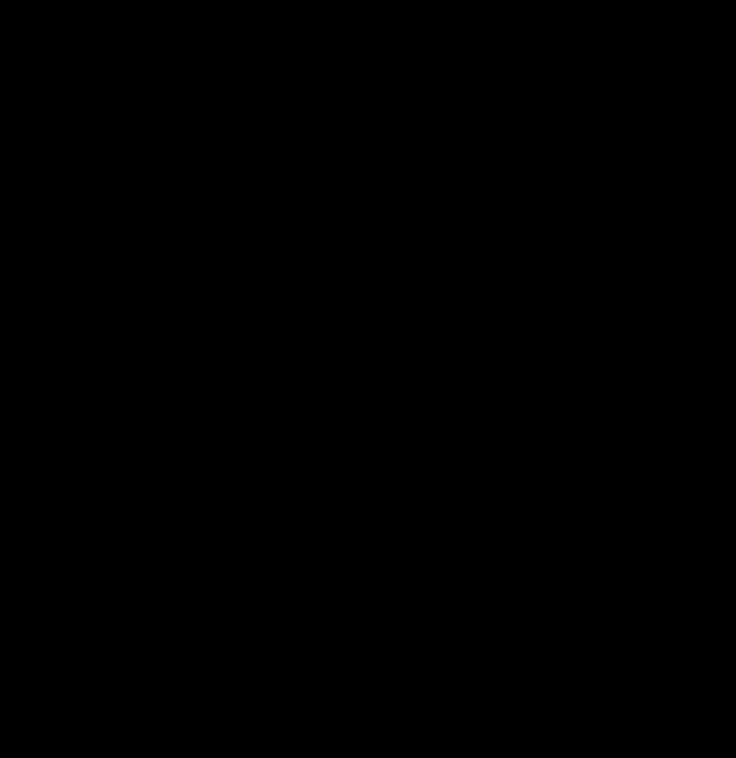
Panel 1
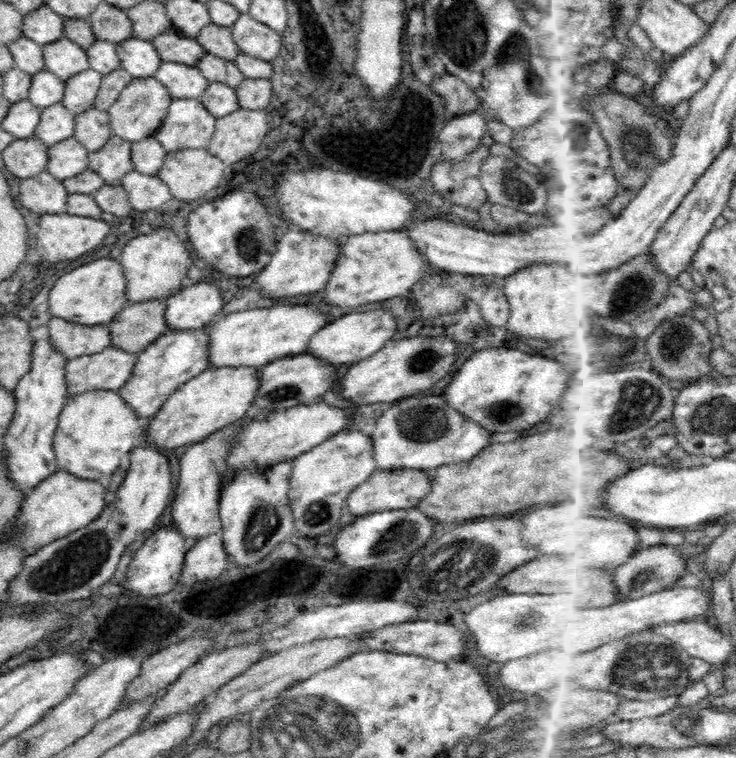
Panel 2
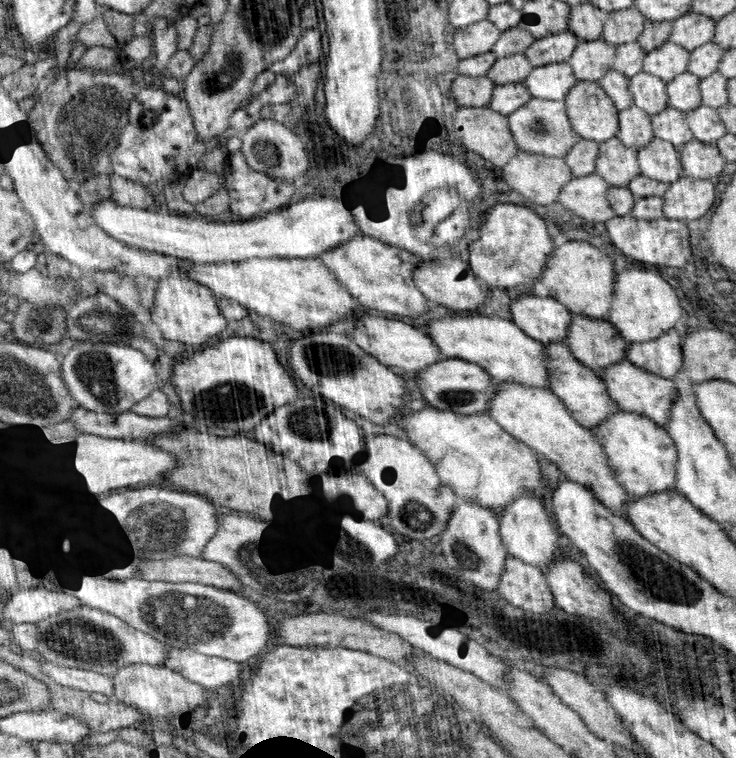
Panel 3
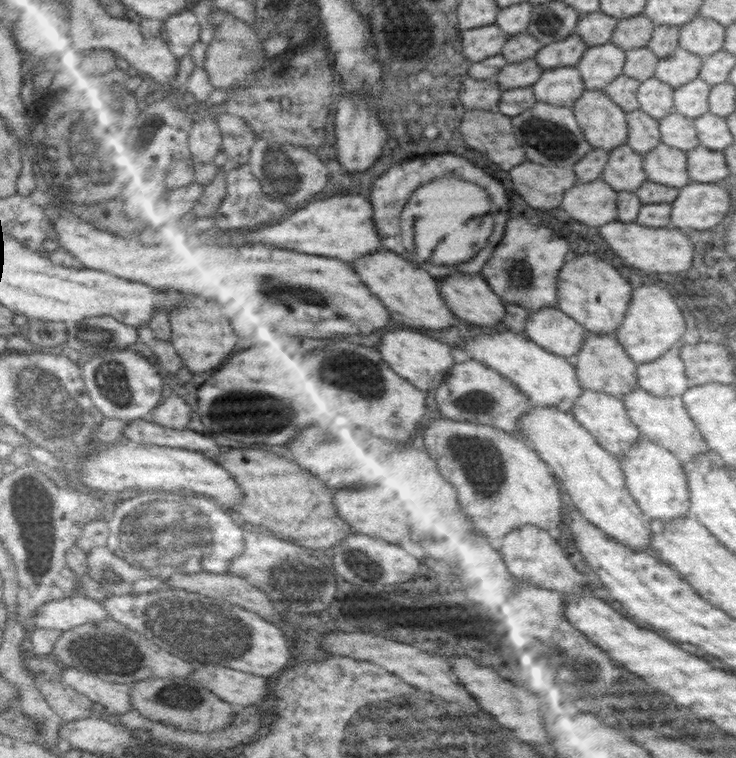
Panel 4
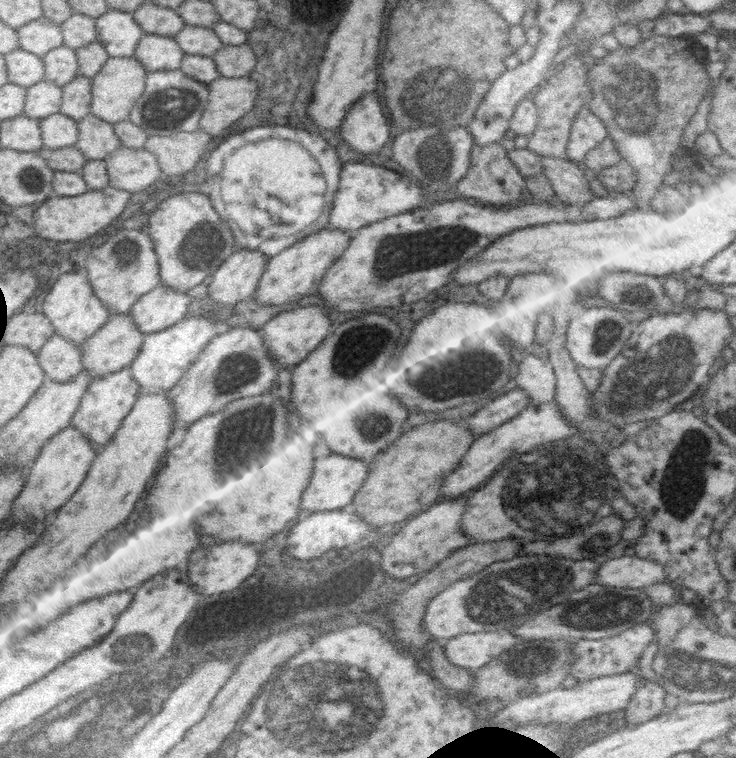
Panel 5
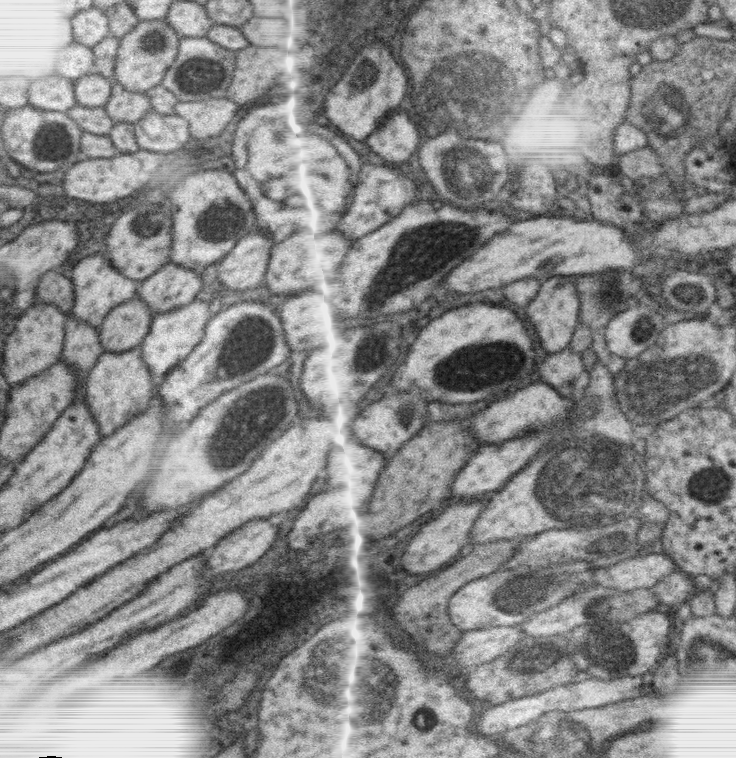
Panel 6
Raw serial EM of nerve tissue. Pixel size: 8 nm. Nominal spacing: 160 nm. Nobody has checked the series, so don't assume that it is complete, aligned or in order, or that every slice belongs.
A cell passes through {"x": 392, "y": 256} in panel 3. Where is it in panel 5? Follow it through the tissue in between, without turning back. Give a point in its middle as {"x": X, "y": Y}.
{"x": 298, "y": 270}

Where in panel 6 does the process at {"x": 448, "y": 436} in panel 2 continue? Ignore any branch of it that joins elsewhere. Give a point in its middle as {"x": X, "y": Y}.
{"x": 385, "y": 425}

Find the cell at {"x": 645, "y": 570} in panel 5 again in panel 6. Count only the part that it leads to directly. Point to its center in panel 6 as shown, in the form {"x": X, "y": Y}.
{"x": 642, "y": 572}

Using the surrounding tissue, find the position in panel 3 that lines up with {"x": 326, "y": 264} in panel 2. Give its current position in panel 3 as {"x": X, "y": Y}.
{"x": 399, "y": 260}

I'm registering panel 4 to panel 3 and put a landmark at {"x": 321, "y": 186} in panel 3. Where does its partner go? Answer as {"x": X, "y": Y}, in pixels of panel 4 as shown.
{"x": 328, "y": 186}

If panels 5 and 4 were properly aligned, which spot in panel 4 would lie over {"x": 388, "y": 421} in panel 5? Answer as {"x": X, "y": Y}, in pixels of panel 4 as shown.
{"x": 334, "y": 461}

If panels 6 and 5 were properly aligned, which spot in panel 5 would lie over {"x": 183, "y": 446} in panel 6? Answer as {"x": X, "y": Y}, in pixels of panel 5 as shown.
{"x": 166, "y": 480}

